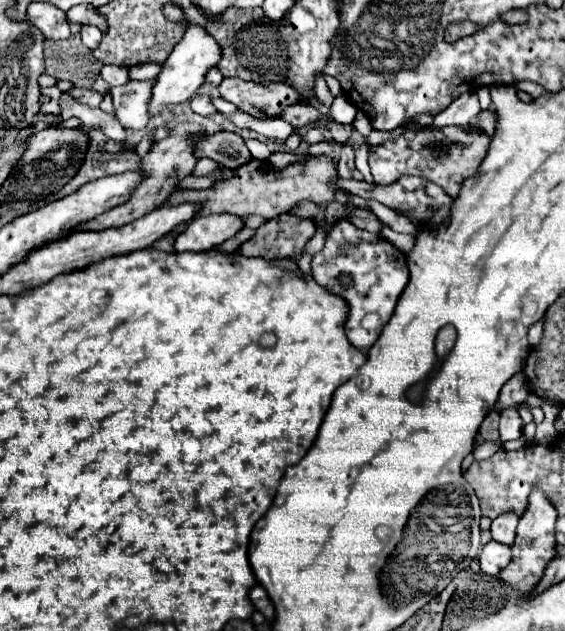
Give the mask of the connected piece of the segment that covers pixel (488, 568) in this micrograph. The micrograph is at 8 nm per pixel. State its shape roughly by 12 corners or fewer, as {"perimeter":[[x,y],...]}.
{"perimeter":[[489,541],[481,571],[499,575],[511,561],[511,547]]}

